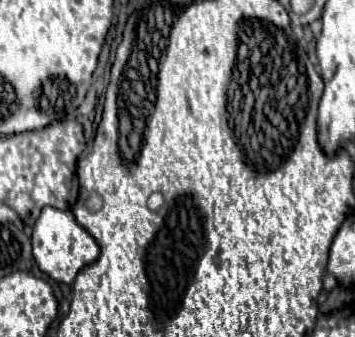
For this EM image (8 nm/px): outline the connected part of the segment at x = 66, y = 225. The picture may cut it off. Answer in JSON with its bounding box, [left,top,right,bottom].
[33,207,99,283]

